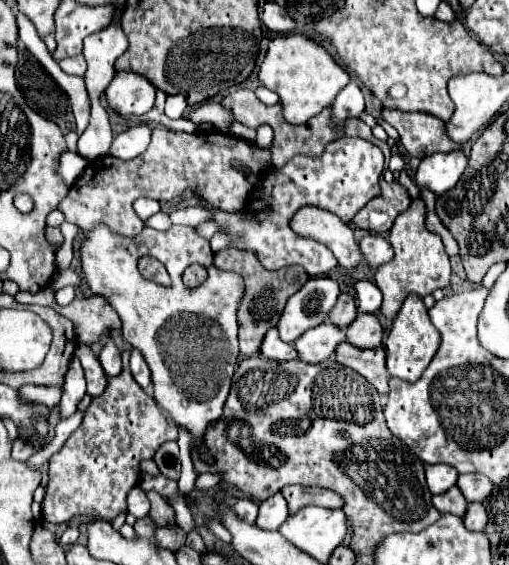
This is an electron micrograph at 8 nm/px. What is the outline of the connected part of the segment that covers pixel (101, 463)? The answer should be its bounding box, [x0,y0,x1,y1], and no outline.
[43,351,177,523]

